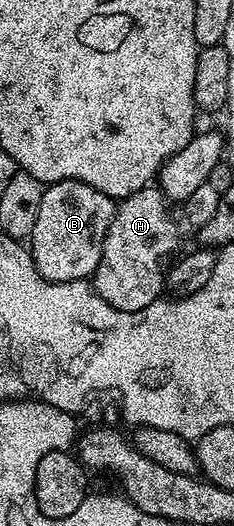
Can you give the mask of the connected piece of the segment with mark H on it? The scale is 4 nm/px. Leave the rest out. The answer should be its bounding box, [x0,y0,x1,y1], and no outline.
[90,185,181,311]

